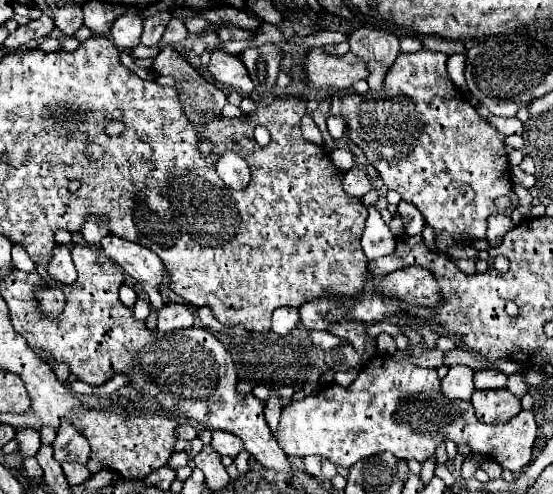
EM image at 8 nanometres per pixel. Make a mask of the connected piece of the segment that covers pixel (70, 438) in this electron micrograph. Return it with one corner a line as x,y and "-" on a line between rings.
62,421
52,447
54,447
54,459
58,463
73,461
86,464
90,459
91,448
88,439
84,439
84,435
80,435
80,431
70,421

